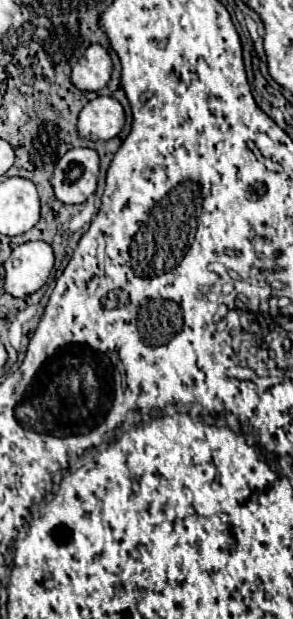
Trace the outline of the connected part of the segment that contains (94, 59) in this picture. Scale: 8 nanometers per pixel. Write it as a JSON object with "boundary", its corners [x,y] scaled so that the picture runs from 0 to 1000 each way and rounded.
{"boundary":[[[314,71],[273,94],[273,100],[259,100],[259,107],[246,110],[239,129],[266,145],[334,149],[375,129],[375,116],[382,116],[382,97],[369,84],[341,71]]]}

